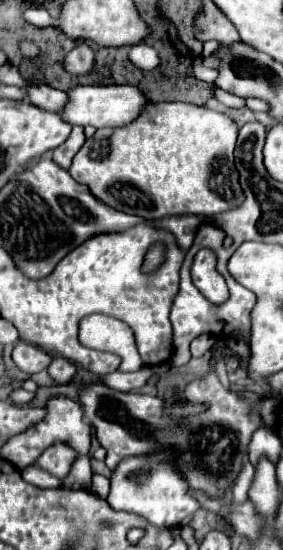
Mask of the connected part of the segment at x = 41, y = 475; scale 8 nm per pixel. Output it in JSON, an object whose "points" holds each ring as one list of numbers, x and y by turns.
{"points":[[27,466,25,470,21,470,21,474,23,474,23,478,25,478,29,484,39,486,39,488,57,488,57,486,61,484,59,478,49,476,49,472,39,470,39,468,35,468,35,466]]}

